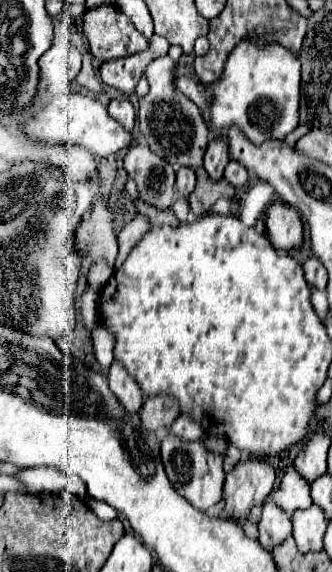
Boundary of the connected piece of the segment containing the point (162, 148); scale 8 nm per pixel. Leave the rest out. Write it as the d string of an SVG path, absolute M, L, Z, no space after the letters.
M165 55L149 63L149 67L145 69L145 79L149 81L149 93L139 101L139 131L147 139L151 151L161 155L167 163L171 163L173 167L191 167L197 171L203 165L209 133L201 117L191 115L183 119L183 113L199 113L199 109L189 97L177 91L177 85L173 83L175 65L177 63Z

